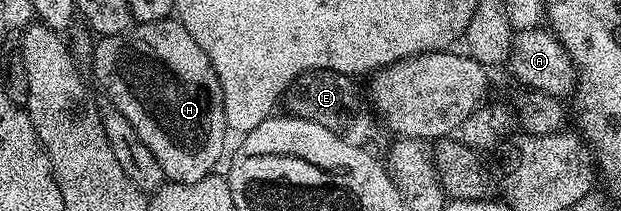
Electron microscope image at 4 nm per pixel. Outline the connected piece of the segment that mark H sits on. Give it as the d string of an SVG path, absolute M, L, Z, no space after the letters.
M139 22L131 25L125 34L99 37L94 48L93 66L94 78L106 93L105 101L115 106L124 120L136 128L136 136L148 144L148 152L156 156L163 175L169 181L196 184L196 180L204 180L215 173L217 166L214 165L221 160L222 145L228 137L220 80L208 56L204 56L204 48L192 40L181 22Z

